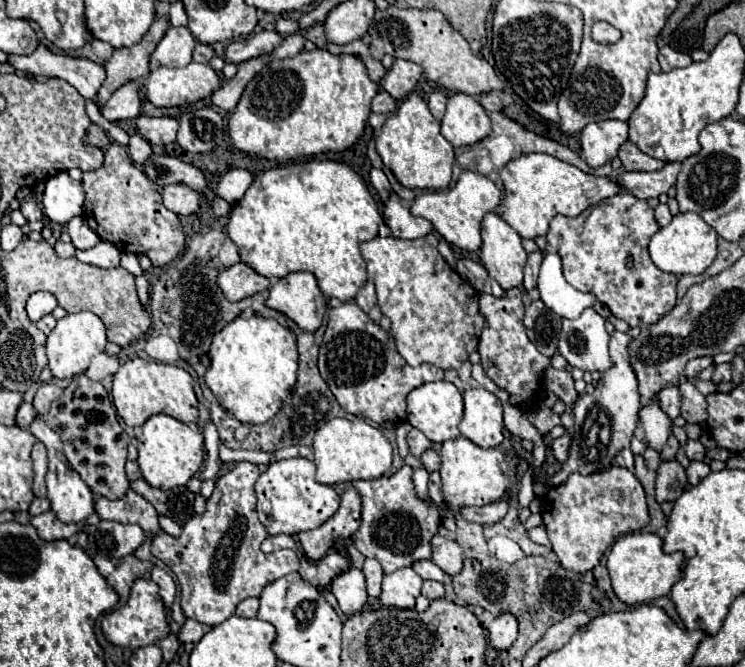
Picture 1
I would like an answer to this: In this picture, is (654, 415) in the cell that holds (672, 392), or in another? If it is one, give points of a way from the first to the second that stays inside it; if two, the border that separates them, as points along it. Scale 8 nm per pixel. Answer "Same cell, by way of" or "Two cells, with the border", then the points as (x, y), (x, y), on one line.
Two cells, with the border (659, 393), (661, 407), (664, 409), (664, 412), (666, 412), (666, 414), (668, 414), (668, 416), (673, 420)

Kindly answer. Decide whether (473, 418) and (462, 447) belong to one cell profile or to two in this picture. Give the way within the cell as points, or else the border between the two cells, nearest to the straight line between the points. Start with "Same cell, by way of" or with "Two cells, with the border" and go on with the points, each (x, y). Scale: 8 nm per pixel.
Two cells, with the border (461, 435), (464, 436), (464, 438), (468, 438), (468, 440), (471, 440), (474, 444), (481, 446), (482, 448), (500, 447)

